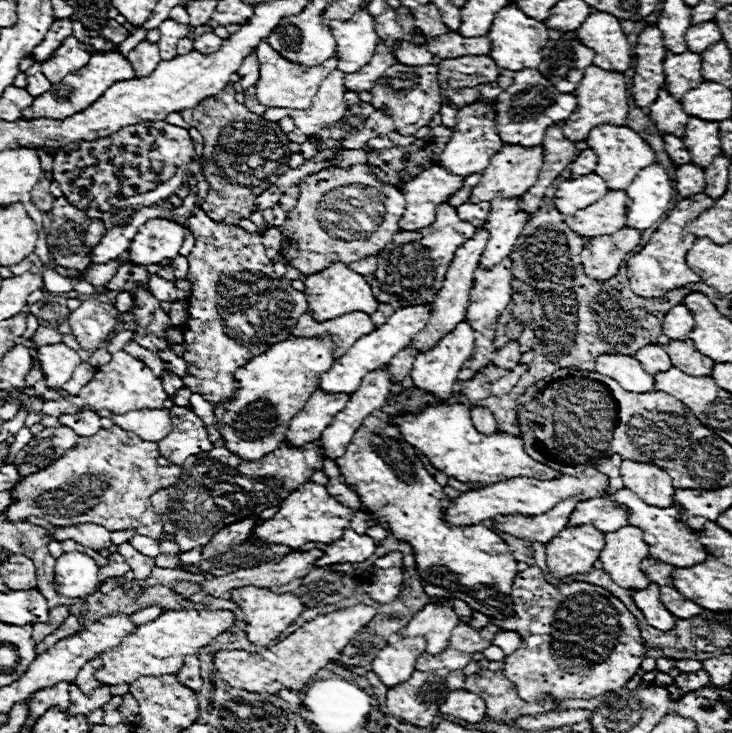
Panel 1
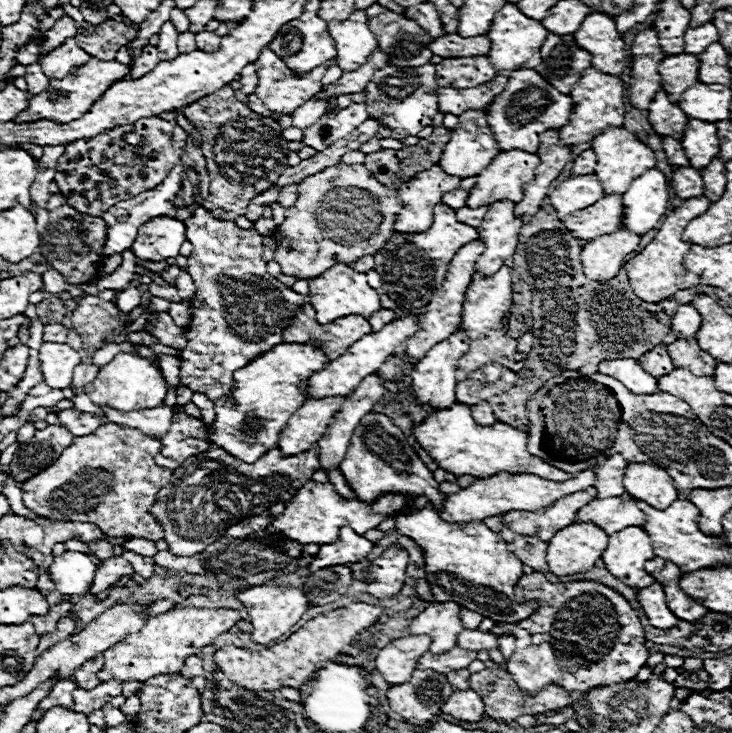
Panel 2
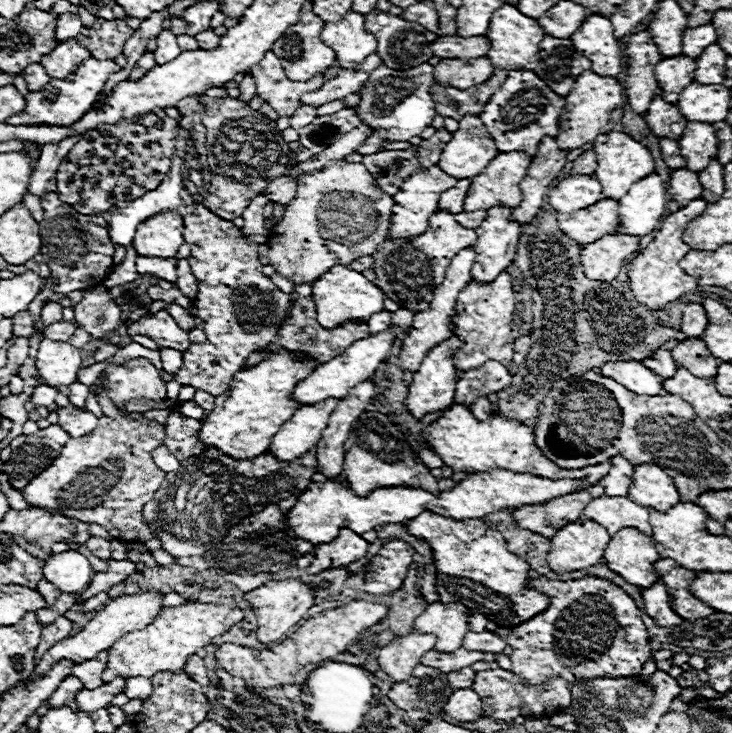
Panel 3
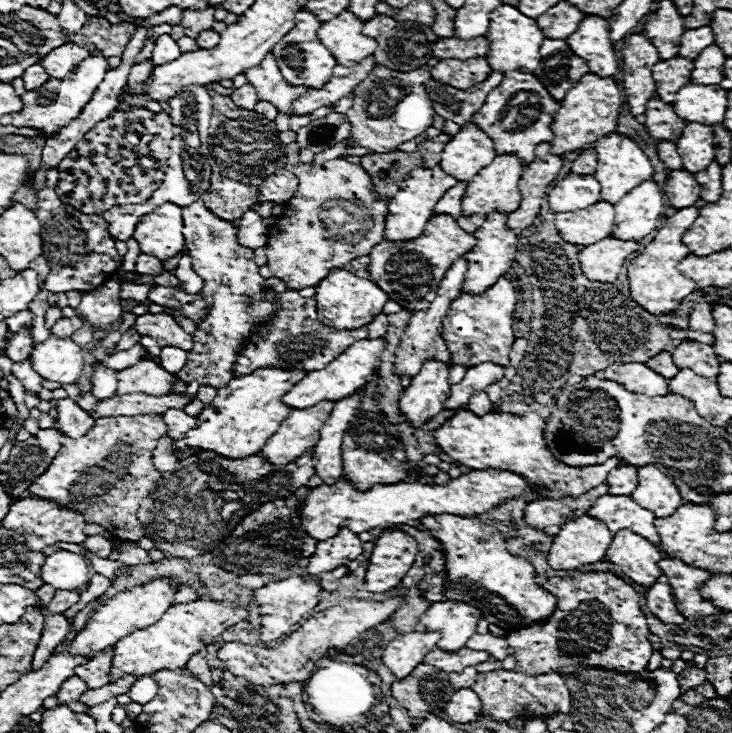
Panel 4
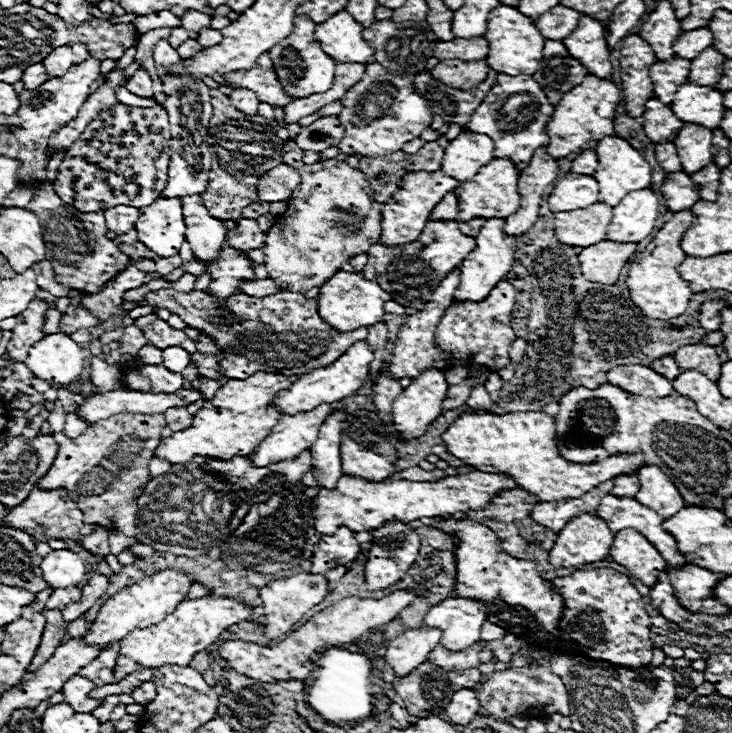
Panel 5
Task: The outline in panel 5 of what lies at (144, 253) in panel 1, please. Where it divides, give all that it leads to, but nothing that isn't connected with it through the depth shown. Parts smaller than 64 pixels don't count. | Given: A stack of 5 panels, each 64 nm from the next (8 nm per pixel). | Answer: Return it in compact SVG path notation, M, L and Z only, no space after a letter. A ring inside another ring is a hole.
M156 198L154 204L144 206L136 222L138 240L154 254L168 258L180 252L184 242L184 216L178 198Z

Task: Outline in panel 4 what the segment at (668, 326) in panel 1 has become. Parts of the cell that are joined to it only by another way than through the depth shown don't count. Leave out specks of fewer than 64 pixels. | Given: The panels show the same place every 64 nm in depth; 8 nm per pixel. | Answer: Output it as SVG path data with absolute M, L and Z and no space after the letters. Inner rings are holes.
M702 302L696 304L690 314L690 330L696 332L712 332L714 330L714 318L712 318L712 304Z

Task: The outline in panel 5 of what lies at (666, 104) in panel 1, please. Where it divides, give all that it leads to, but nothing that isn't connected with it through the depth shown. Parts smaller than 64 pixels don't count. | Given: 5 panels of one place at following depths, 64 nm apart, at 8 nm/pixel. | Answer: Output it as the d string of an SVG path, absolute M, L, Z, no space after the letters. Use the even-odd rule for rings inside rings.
M656 98L646 102L646 114L642 114L642 118L644 118L642 126L646 130L646 136L656 144L666 142L666 140L674 140L678 130L684 126L684 122L674 116L670 106L662 104Z

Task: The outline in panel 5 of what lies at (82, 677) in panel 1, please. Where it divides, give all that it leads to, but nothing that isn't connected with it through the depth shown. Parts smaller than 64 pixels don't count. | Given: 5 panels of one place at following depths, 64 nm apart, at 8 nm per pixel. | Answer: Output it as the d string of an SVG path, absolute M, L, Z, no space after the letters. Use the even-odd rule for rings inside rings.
M120 640L106 646L102 654L98 654L98 658L94 658L94 662L90 662L90 666L84 666L78 674L92 680L96 686L114 682L114 666L116 666L118 650L120 650Z

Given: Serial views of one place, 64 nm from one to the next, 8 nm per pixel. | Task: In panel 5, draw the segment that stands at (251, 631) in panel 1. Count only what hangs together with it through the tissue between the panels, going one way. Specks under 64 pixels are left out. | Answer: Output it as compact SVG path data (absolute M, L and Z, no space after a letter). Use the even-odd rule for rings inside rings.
M300 572L300 574L292 574L288 578L280 578L270 582L268 586L260 588L260 598L262 598L262 606L264 606L264 616L266 616L266 624L264 624L264 636L270 640L276 640L284 634L288 634L292 630L292 626L316 604L320 604L326 594L328 594L328 582L324 574L310 574L310 572Z

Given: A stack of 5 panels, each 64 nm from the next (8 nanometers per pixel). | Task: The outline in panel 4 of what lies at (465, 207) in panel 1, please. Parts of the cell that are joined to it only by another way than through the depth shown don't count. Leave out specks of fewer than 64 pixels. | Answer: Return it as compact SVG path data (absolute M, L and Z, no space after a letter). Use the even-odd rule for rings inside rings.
M474 214L474 216L470 216L470 218L460 216L456 222L458 222L458 226L460 226L462 230L474 234L474 230L478 230L478 228L484 224L484 216L482 216L482 214Z

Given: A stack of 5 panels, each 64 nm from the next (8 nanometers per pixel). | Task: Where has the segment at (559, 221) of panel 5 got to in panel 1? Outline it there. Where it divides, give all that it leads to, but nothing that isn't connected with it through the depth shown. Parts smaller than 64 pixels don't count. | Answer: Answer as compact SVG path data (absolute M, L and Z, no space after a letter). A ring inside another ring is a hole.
M610 190L606 198L578 210L574 216L566 216L564 222L582 238L614 234L626 226L626 192Z

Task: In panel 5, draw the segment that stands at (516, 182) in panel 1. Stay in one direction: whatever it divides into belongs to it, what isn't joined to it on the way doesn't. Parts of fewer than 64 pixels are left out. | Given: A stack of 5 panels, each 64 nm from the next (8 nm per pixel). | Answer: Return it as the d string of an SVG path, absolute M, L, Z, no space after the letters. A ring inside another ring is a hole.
M494 158L494 162L482 166L478 174L458 184L458 218L456 222L470 222L472 218L508 218L520 206L520 194L516 190L518 172L508 158Z

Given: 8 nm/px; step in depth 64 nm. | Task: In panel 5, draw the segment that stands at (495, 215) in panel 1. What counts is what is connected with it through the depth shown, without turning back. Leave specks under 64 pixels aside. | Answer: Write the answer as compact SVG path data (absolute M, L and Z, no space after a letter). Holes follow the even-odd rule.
M490 218L486 220L486 224L482 226L480 234L476 236L476 248L470 252L470 256L462 262L460 266L460 278L462 282L458 284L458 290L454 294L454 302L480 302L484 300L490 290L512 270L512 264L514 264L514 240L516 238L506 238L504 232L504 220L500 218Z

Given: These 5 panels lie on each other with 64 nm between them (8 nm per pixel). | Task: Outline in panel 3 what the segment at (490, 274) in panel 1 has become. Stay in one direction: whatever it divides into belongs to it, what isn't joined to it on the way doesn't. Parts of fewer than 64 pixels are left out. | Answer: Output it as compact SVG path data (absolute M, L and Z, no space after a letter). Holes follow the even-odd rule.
M508 272L498 274L498 278L490 284L478 284L470 282L458 296L458 306L454 308L454 320L452 320L452 334L462 340L462 348L454 354L454 364L458 370L472 370L474 366L480 366L486 360L502 362L506 368L512 364L512 352L514 352L514 336L512 336L512 312L516 308L514 290L512 290L512 278Z

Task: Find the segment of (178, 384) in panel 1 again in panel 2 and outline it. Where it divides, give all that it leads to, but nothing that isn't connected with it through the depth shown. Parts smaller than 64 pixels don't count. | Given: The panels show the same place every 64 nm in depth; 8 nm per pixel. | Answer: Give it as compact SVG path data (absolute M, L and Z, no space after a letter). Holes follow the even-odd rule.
M160 354L160 372L168 386L178 386L178 374L180 374L180 358L174 354Z

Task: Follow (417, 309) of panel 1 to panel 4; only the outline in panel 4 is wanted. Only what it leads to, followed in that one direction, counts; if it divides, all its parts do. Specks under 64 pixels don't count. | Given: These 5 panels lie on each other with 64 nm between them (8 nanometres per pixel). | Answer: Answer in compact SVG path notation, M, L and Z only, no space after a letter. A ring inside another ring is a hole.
M378 338L378 340L358 340L358 342L354 342L346 352L342 352L326 368L308 372L306 378L302 378L302 382L296 382L292 386L292 390L282 396L282 402L286 402L286 406L290 406L292 410L304 410L304 408L316 406L322 400L338 402L342 398L348 398L350 394L354 394L358 388L362 388L366 384L366 378L368 376L374 374L376 362L380 360L380 354L382 354L384 346L386 346L386 340L384 338Z

